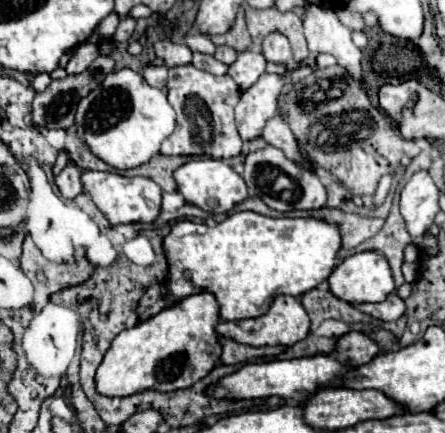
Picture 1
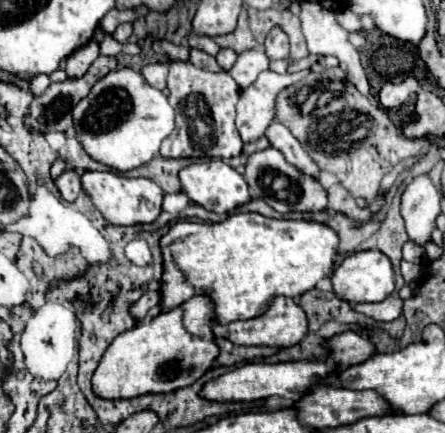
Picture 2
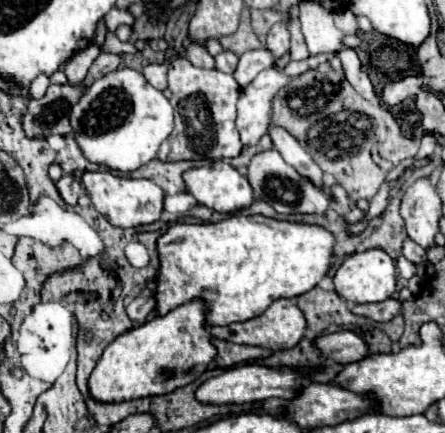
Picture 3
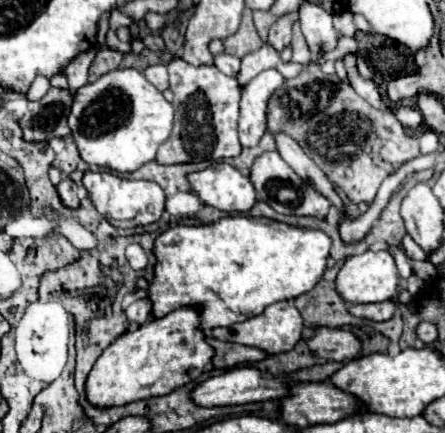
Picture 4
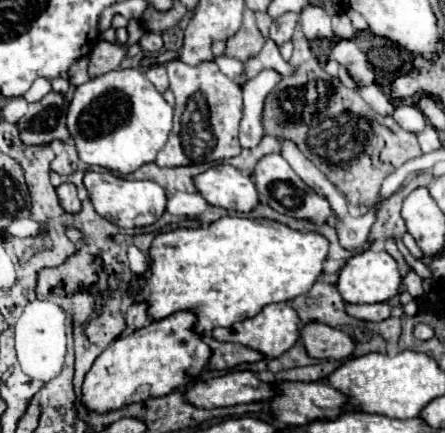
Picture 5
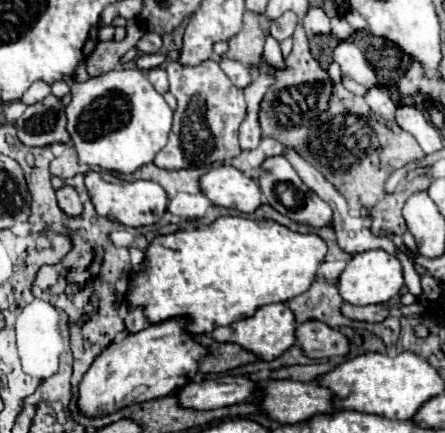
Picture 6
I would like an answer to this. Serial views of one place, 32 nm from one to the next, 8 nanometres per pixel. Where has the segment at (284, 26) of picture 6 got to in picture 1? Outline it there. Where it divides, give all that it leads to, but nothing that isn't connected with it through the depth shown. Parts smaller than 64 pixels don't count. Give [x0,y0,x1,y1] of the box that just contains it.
[262,32,302,74]

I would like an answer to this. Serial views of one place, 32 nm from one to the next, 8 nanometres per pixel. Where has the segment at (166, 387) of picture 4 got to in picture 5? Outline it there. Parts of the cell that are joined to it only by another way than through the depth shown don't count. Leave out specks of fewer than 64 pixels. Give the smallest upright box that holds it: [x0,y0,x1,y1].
[84,310,212,412]

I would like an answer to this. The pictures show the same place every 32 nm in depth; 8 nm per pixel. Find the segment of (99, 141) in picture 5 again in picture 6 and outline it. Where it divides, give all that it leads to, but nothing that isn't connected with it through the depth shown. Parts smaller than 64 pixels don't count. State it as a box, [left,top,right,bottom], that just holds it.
[66,68,172,174]

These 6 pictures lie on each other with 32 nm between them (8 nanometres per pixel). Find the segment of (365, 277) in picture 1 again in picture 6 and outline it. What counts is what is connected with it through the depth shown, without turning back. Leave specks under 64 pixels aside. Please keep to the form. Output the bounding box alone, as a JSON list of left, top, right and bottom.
[338,250,404,306]

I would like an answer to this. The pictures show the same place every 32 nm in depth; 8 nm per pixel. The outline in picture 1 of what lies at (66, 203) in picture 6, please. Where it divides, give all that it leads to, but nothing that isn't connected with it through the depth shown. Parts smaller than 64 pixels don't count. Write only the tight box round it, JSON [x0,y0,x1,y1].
[56,160,82,198]

